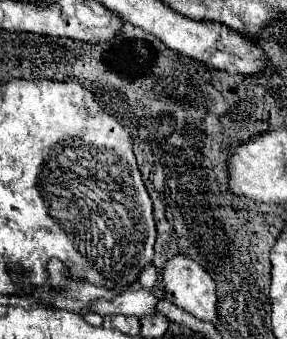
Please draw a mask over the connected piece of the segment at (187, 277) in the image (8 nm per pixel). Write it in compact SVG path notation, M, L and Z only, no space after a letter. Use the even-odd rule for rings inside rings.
M186 255L170 257L162 269L162 281L166 297L174 305L202 321L218 323L216 285L198 261Z

